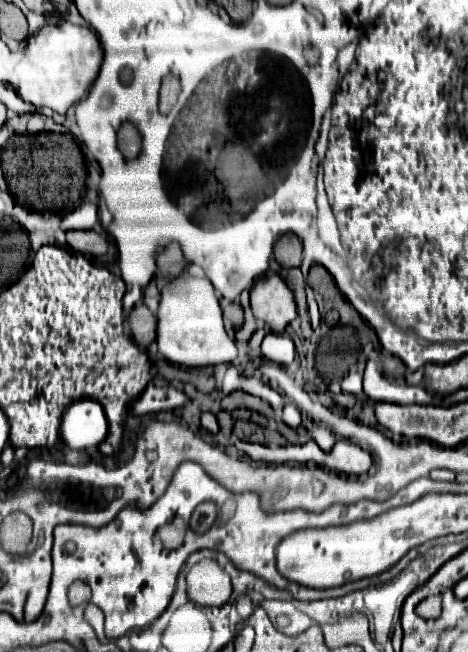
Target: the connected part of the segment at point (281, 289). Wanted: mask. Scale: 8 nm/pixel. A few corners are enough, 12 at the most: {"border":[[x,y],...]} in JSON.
{"border":[[277,274],[251,288],[253,316],[283,332],[297,316],[293,292]]}

